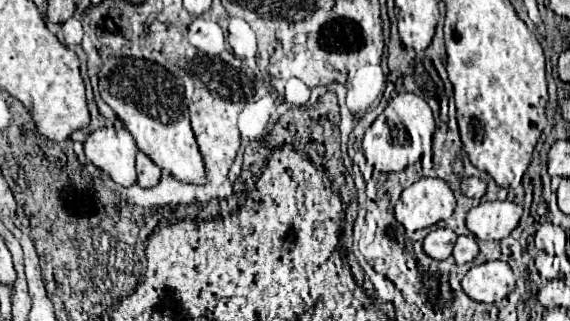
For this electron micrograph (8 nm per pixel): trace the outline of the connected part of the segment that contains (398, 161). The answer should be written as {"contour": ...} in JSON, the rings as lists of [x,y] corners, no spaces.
{"contour":[[[398,94],[382,112],[382,116],[378,116],[374,120],[374,124],[366,130],[364,134],[364,154],[368,164],[372,162],[372,166],[380,172],[402,172],[408,166],[414,166],[420,158],[422,158],[422,142],[420,138],[430,130],[434,130],[434,118],[432,118],[432,110],[426,104],[426,100],[422,100],[416,94]]]}

